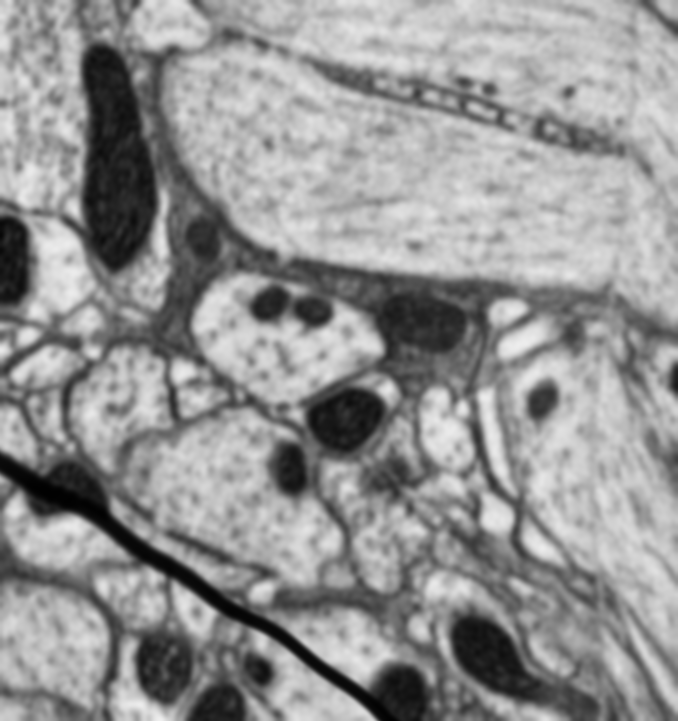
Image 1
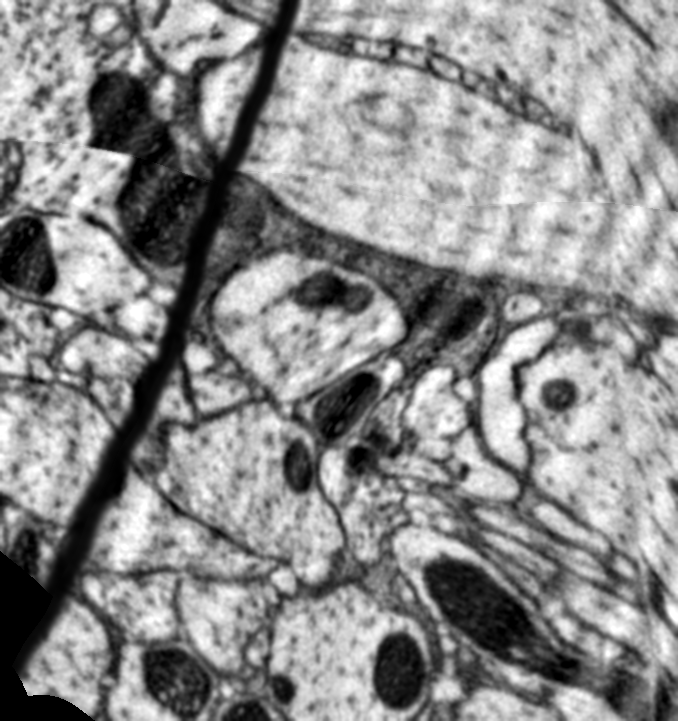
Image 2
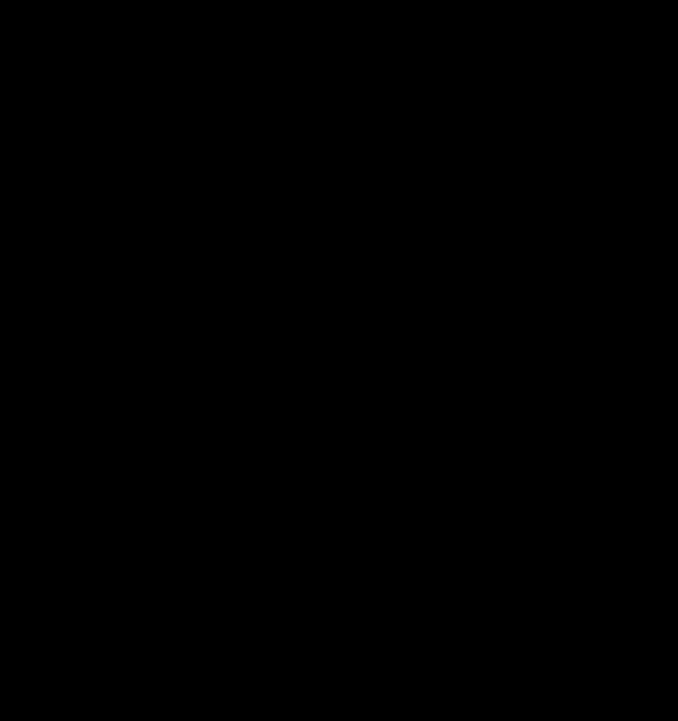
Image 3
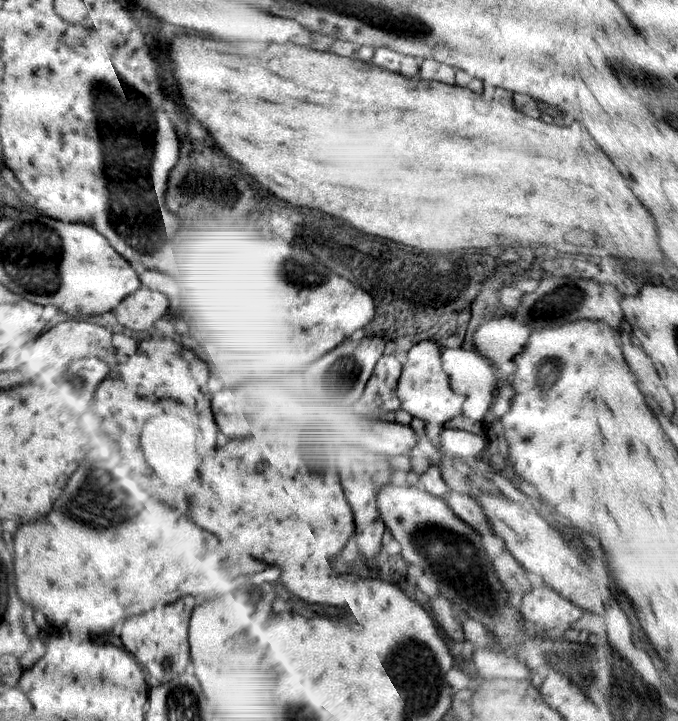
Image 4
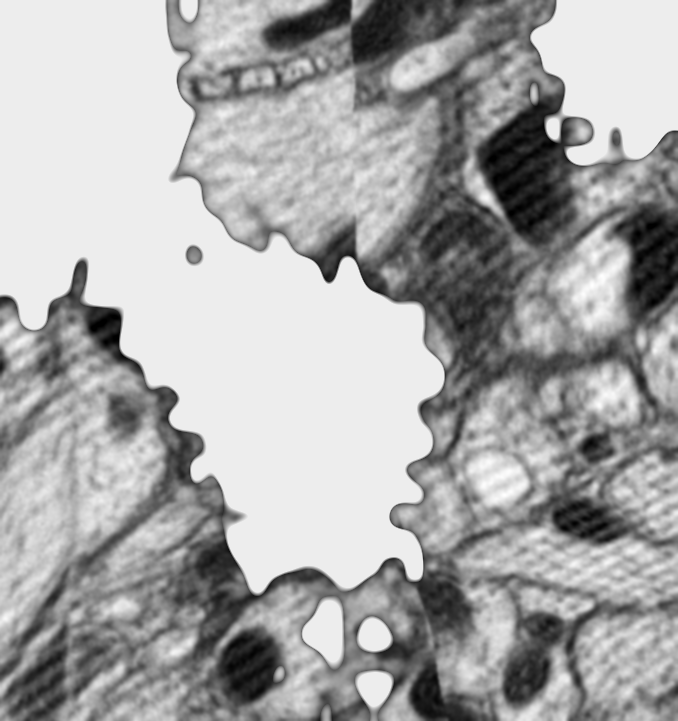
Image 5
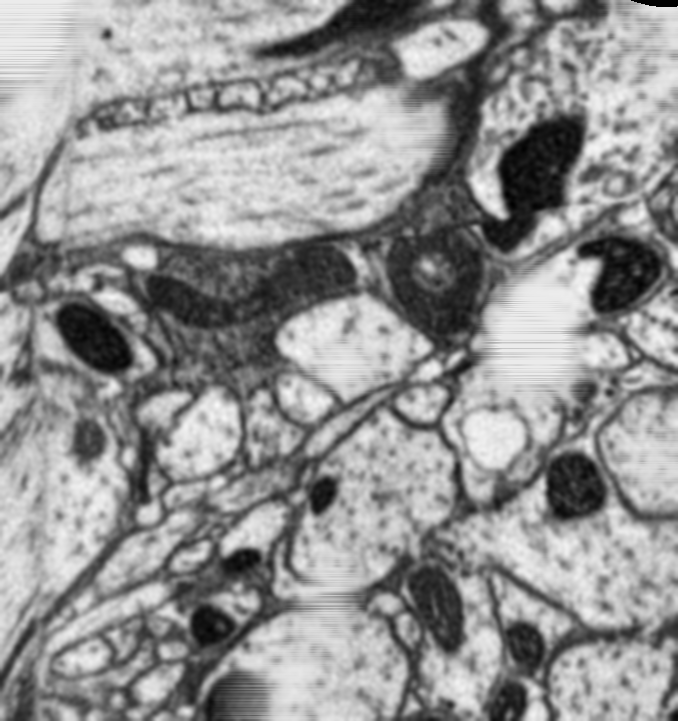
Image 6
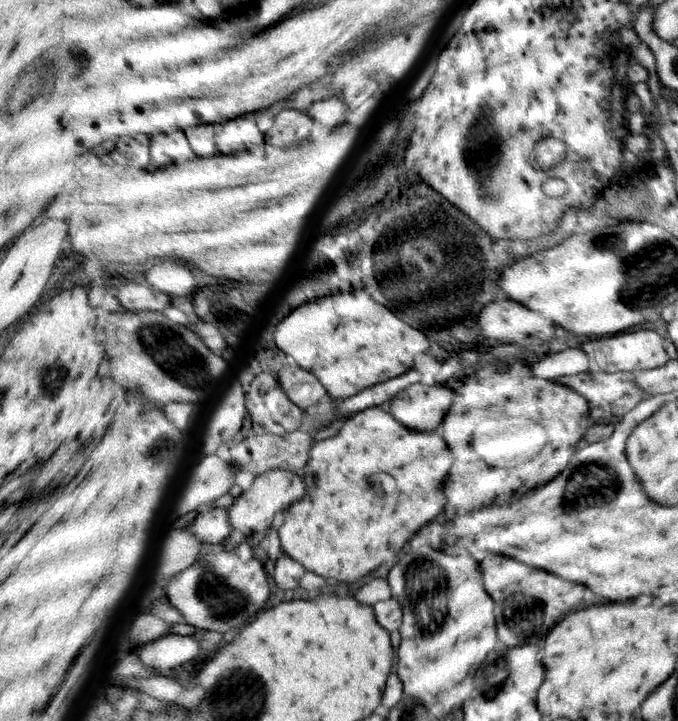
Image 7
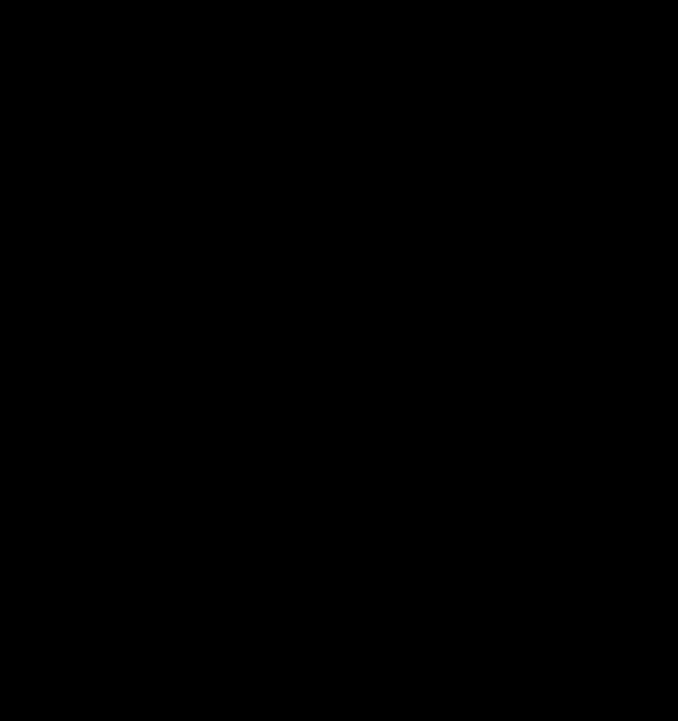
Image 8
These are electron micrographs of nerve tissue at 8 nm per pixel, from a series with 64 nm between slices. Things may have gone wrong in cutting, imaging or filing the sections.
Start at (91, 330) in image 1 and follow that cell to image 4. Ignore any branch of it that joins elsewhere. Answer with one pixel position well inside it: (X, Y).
(138, 312)

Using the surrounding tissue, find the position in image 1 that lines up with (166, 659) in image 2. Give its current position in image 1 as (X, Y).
(156, 651)

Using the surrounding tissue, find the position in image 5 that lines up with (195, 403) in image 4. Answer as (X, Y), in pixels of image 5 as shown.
(477, 426)

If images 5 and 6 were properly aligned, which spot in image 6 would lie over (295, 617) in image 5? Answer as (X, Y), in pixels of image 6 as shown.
(292, 648)

